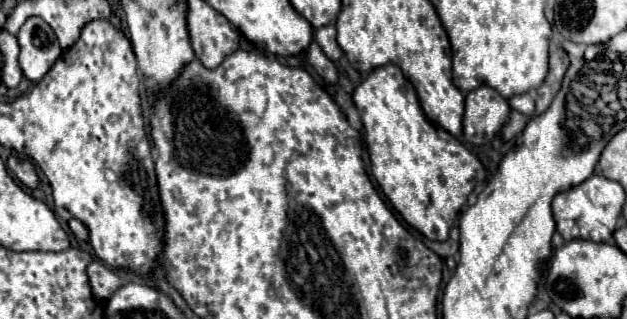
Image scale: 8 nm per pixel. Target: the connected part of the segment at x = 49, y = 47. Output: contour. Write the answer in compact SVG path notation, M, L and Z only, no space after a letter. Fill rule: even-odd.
M29 17L23 27L19 29L17 33L17 39L19 39L19 47L21 47L21 53L19 53L19 63L21 63L21 69L23 69L23 75L29 79L29 81L39 81L43 79L43 75L47 73L47 69L51 69L51 65L57 61L57 57L61 55L61 47L59 47L59 41L53 33L53 29L41 19L41 17Z

